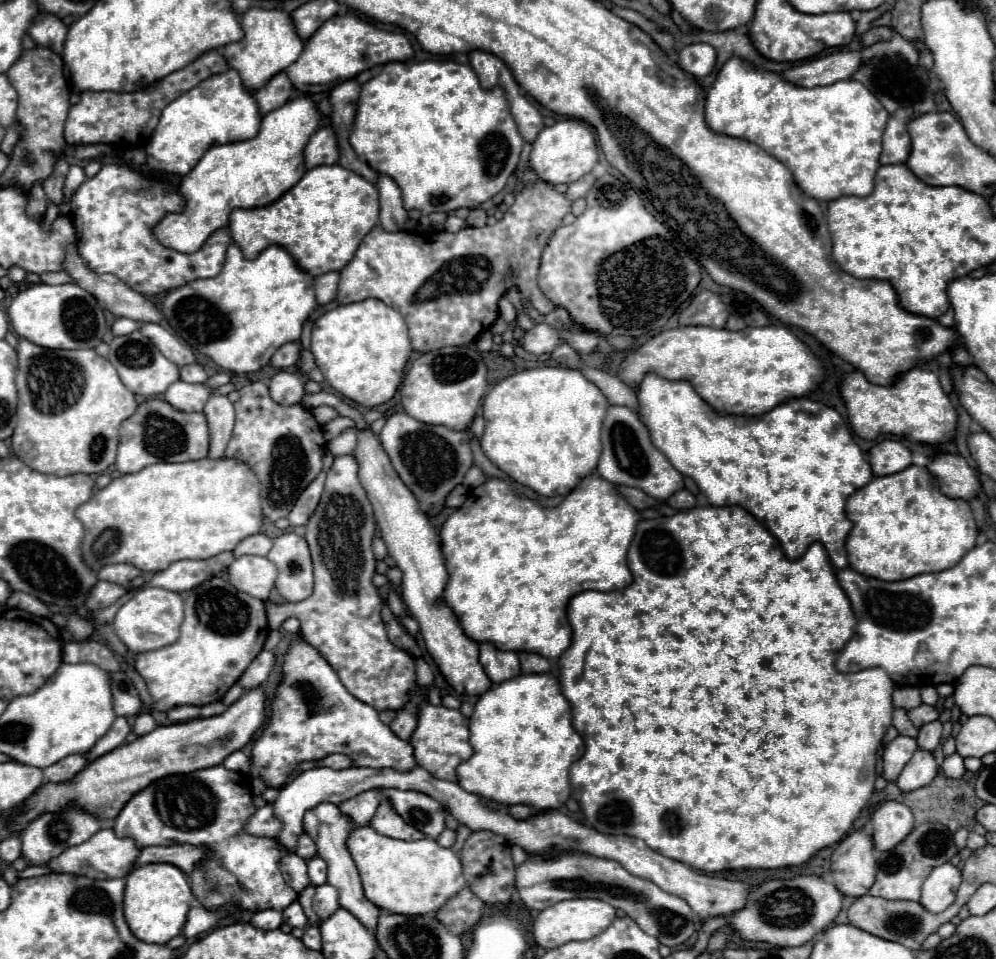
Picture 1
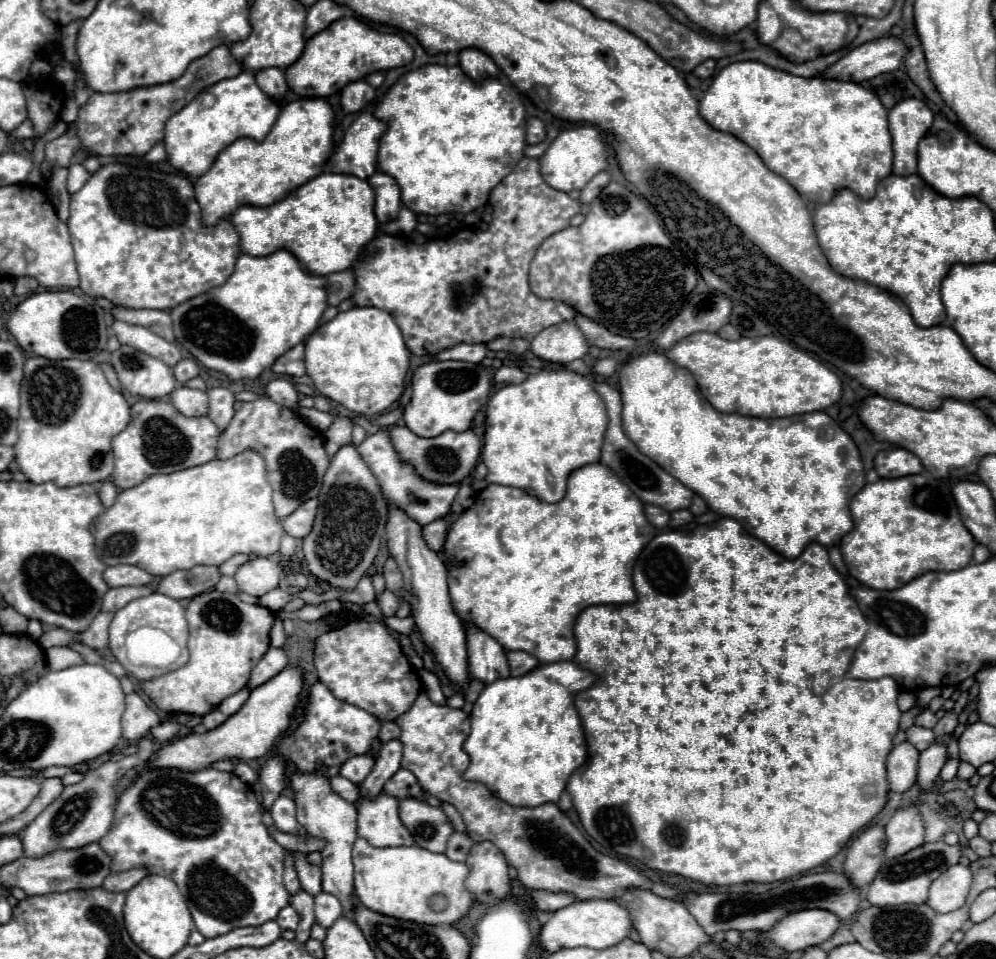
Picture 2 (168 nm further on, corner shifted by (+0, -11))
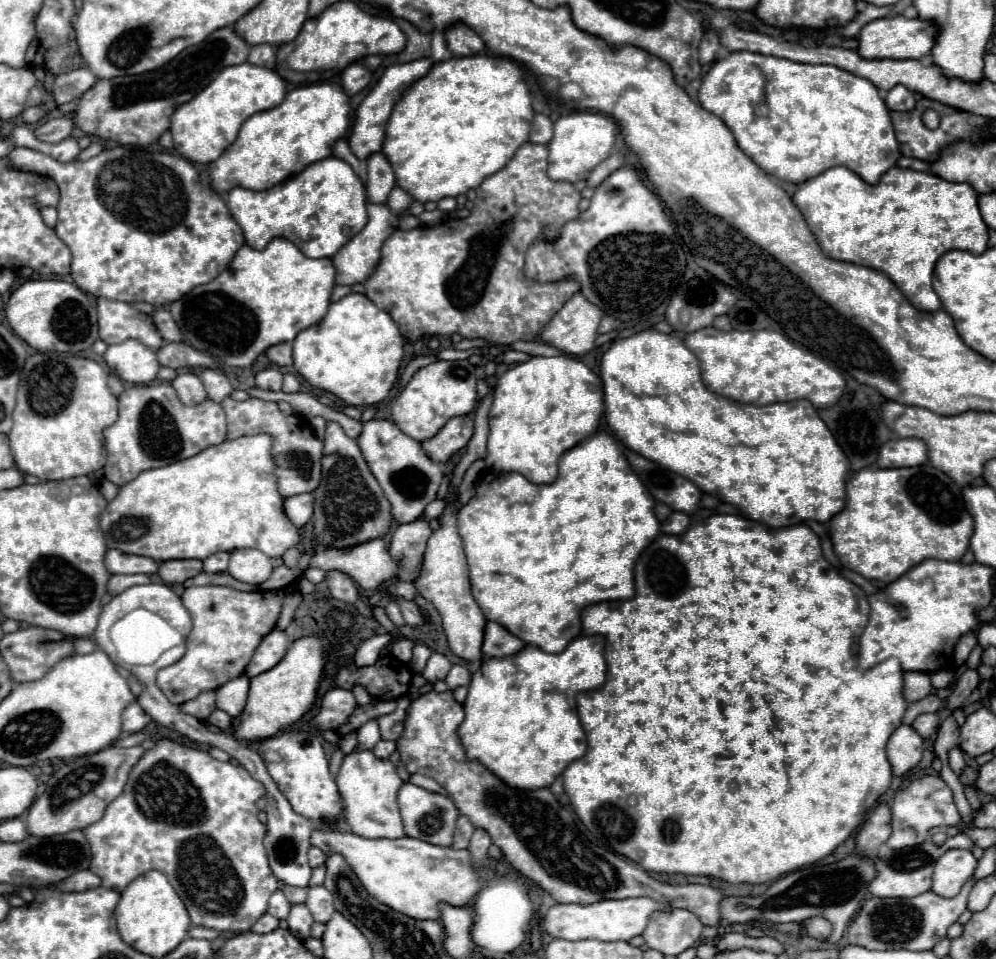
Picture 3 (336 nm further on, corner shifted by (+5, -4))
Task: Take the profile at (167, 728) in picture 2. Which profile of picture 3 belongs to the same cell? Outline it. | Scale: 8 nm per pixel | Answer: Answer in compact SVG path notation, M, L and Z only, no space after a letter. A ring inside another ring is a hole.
M159 739L131 769L123 793L107 805L103 817L81 829L91 847L89 871L101 877L101 887L121 893L139 875L157 869L169 877L195 925L249 931L267 911L271 893L279 889L265 857L265 825L257 819L255 803L263 795L263 783L253 779L245 767L217 761L207 751Z

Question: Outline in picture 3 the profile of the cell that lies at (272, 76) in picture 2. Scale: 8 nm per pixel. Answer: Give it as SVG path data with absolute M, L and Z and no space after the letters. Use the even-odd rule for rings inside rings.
M253 45L249 51L249 61L255 65L269 65L269 69L275 67L275 47L273 45Z

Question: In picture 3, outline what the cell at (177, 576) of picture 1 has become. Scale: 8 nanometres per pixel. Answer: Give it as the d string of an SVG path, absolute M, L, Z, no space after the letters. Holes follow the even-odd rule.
M183 559L183 561L163 561L159 565L159 575L165 583L183 583L189 577L195 577L203 571L203 563L197 559Z

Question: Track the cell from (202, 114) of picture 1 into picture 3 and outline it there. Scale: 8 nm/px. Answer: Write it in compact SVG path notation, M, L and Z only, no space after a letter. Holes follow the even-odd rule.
M253 63L225 67L215 81L211 81L193 101L181 105L173 113L171 133L179 155L193 163L213 163L235 139L241 125L255 113L277 107L285 93L285 79L273 69Z

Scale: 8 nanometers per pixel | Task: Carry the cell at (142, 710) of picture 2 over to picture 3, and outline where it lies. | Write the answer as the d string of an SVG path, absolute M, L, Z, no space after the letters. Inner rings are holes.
M131 703L123 711L123 731L125 733L137 733L141 731L147 723L151 723L151 717L141 709L139 703Z

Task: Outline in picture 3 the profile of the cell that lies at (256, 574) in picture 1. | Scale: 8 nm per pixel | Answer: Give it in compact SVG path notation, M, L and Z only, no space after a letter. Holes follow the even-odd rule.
M237 549L229 559L229 575L237 581L261 585L273 571L271 559L259 549Z

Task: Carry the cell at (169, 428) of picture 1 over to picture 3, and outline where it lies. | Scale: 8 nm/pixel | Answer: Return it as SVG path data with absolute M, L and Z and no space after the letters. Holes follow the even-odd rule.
M171 383L127 387L119 395L119 419L103 431L107 463L105 477L115 485L133 481L141 471L171 465L193 457L227 439L225 413L219 403L205 399L199 405L183 405Z

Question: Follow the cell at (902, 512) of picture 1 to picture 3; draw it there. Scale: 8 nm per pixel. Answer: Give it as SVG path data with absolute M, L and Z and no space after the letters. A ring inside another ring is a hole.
M929 463L911 469L865 467L847 481L845 493L845 507L827 523L827 529L839 561L865 579L873 577L883 583L893 583L923 559L959 561L969 547L969 539L973 535L973 517L963 503L963 491L957 483L953 483L951 477Z

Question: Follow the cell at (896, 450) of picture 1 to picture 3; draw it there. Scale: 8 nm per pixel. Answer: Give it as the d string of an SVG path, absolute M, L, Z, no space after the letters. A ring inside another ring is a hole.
M891 439L879 449L879 467L917 467L927 463L927 445L921 439Z

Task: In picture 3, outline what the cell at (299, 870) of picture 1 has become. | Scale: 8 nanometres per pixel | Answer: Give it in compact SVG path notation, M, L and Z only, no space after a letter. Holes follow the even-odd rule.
M293 905L287 923L289 923L289 931L297 939L301 939L301 941L309 939L311 925L313 925L313 917L311 917L311 913L309 913L309 909L305 905Z

